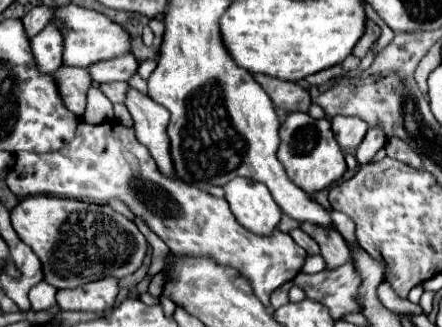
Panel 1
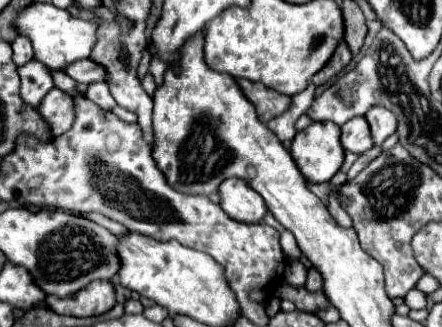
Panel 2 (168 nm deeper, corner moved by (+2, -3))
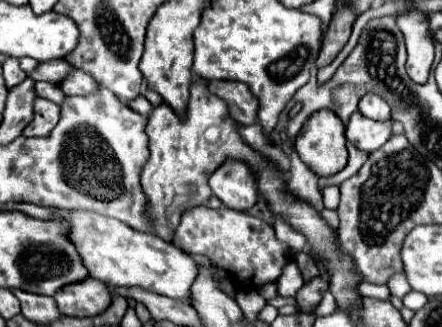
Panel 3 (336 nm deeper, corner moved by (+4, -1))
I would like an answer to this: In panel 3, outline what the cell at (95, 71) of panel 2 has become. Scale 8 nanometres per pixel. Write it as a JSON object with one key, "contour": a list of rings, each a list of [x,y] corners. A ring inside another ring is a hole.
{"contour":[[[61,58],[61,60],[49,60],[49,62],[45,62],[45,64],[39,64],[39,66],[37,66],[33,72],[29,72],[27,76],[29,76],[31,80],[35,80],[35,82],[43,80],[43,82],[53,82],[53,84],[57,84],[57,82],[61,82],[71,70],[73,70],[73,66],[69,66],[69,64]]]}

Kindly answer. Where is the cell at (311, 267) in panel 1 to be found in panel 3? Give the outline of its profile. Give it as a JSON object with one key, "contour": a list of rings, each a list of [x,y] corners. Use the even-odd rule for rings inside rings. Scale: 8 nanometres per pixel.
{"contour":[[[291,262],[283,270],[283,276],[279,278],[277,286],[279,286],[277,288],[277,294],[279,296],[283,296],[283,298],[295,298],[297,290],[303,286],[303,276],[301,276],[301,272],[299,272],[299,268],[297,268],[295,262]]]}

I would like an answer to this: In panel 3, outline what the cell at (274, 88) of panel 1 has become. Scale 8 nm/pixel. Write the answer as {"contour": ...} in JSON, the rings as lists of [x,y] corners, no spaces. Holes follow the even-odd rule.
{"contour":[[[217,80],[209,82],[209,92],[225,100],[231,118],[237,124],[249,126],[257,122],[257,98],[249,92],[249,88],[241,82],[229,82],[229,80]]]}

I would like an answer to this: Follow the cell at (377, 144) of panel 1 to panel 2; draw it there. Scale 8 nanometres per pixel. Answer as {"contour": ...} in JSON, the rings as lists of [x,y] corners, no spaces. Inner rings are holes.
{"contour":[[[375,106],[365,114],[369,126],[371,126],[371,136],[373,136],[373,144],[381,146],[385,142],[385,138],[389,138],[391,134],[395,134],[397,130],[397,120],[395,116],[383,108],[383,106]]]}

